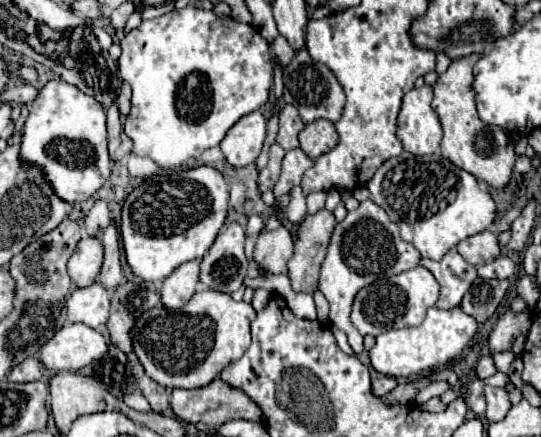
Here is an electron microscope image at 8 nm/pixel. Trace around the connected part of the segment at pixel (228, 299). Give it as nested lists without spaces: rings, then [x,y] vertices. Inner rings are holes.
[[[199,291],[195,293],[187,305],[179,307],[179,311],[171,311],[163,307],[161,303],[155,305],[153,309],[145,311],[139,319],[135,319],[133,331],[131,331],[131,341],[133,341],[133,351],[147,371],[147,375],[157,381],[163,387],[181,387],[181,389],[195,389],[195,387],[205,387],[209,385],[221,369],[239,359],[247,347],[251,345],[251,321],[255,319],[255,309],[245,303],[245,301],[235,301],[231,295],[221,293],[221,291]]]

